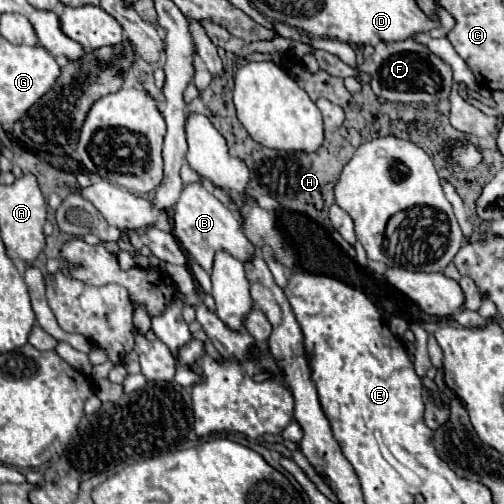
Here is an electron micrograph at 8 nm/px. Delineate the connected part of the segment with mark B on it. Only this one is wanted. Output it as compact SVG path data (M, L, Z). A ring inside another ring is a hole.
M188 184L182 190L182 196L174 206L172 222L174 222L172 234L176 236L176 240L190 254L190 258L196 260L208 274L212 272L214 254L220 250L228 252L240 262L250 262L256 254L256 246L248 240L236 216L220 200L216 200L202 184Z

